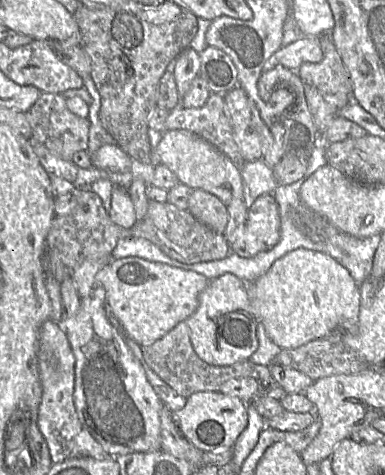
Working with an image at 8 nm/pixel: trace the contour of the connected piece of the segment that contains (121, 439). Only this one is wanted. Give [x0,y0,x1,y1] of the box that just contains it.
[64,298,164,457]

